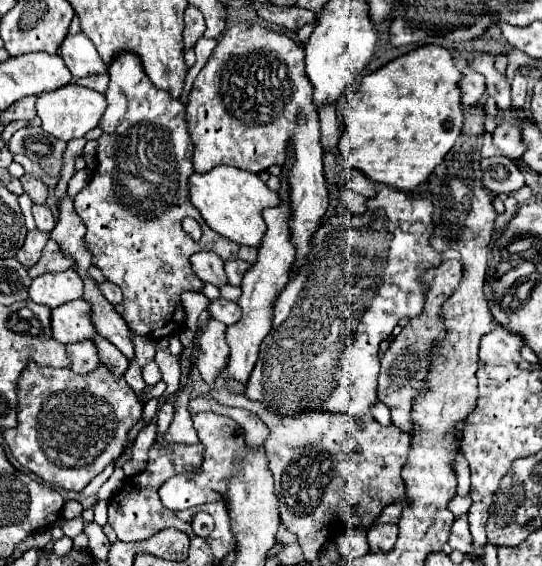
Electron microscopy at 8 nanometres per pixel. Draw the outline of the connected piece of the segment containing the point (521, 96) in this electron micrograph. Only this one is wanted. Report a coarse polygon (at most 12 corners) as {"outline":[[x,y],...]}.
{"outline":[[520,71],[512,79],[512,107],[526,105],[526,77]]}

